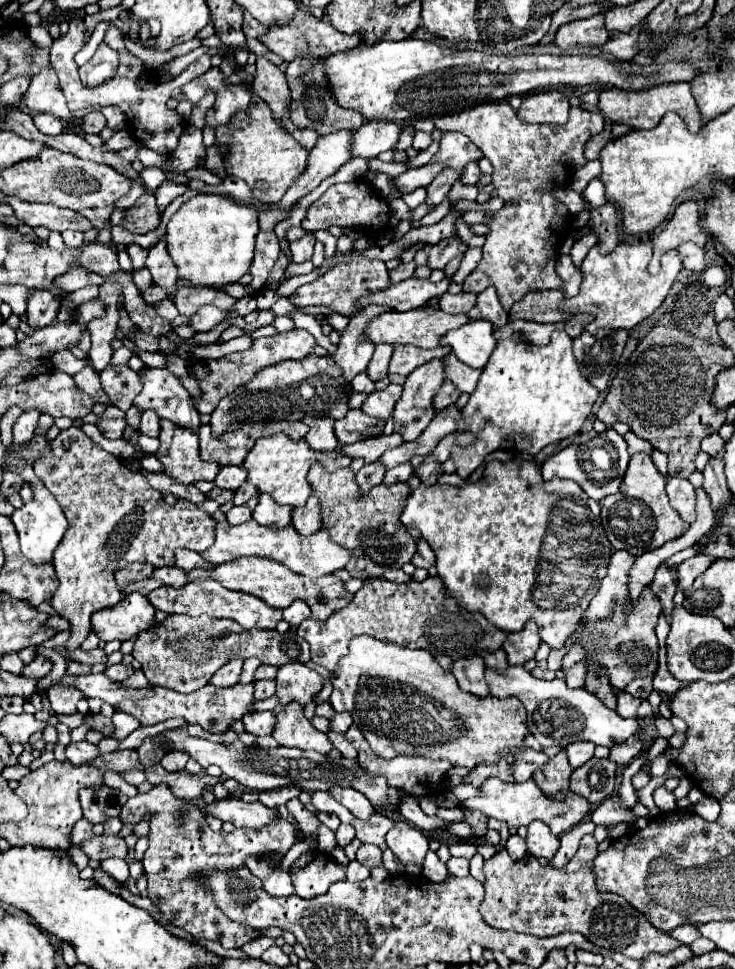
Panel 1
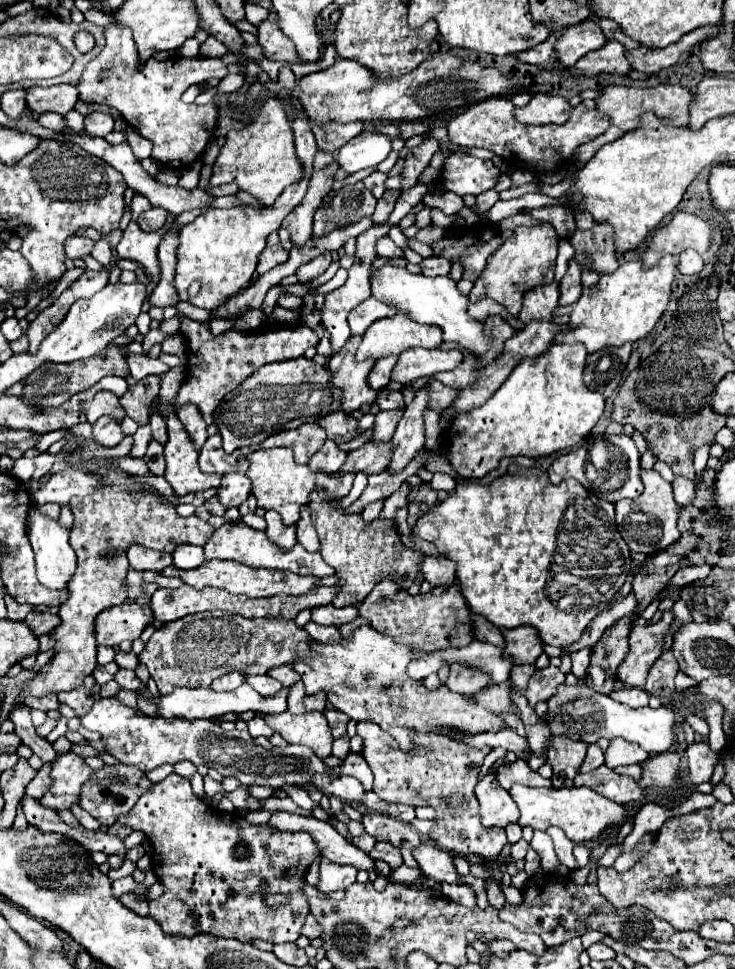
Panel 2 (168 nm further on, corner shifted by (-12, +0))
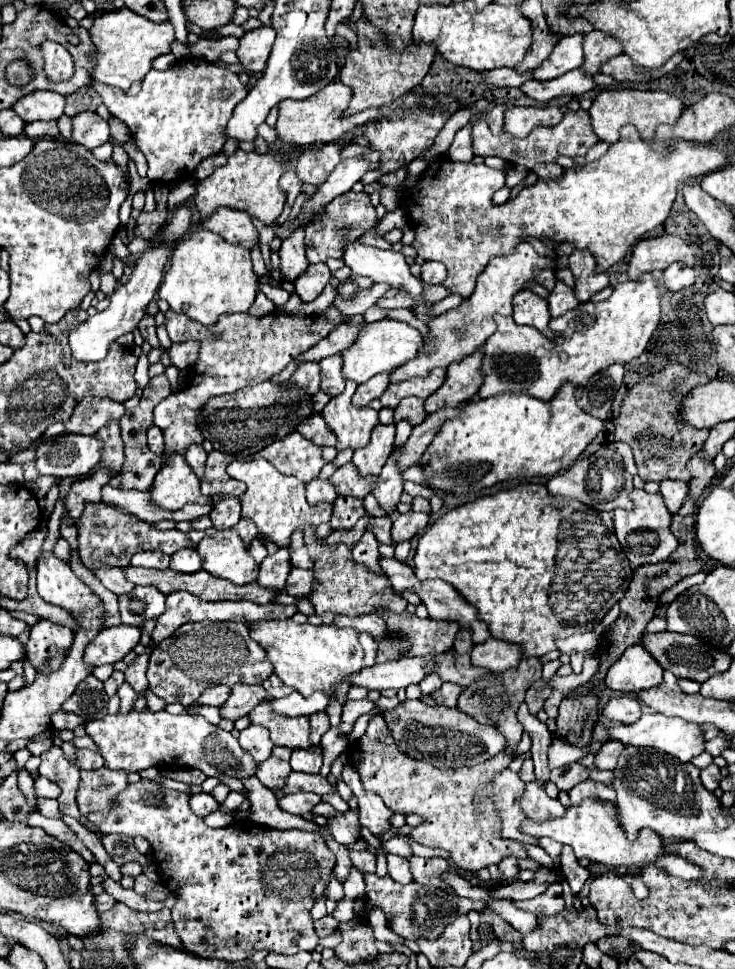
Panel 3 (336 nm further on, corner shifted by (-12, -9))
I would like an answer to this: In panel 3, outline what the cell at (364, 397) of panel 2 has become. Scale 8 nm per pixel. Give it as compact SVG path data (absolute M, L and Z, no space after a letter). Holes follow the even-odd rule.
M346 382L346 390L334 396L322 410L322 418L326 420L326 426L330 428L330 432L336 434L338 452L346 448L352 448L352 450L364 448L370 442L370 434L374 426L378 424L376 410L368 406L358 408L350 402L354 390L356 390L356 384Z

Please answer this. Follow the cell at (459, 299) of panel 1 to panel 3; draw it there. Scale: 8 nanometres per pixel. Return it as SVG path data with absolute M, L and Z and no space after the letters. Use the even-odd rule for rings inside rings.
M642 274L638 280L628 280L624 284L618 284L614 288L614 294L608 300L584 302L584 304L578 304L578 308L562 314L560 318L552 318L554 338L544 338L540 334L534 338L528 338L526 328L518 326L512 318L494 316L494 320L498 324L498 330L482 346L484 380L480 386L480 398L490 398L490 396L496 396L498 392L526 392L528 396L548 402L554 398L554 394L562 384L570 382L574 386L586 386L594 374L606 370L616 362L626 364L638 358L646 350L648 340L652 338L652 332L660 322L660 288L658 288L658 282L654 280L654 274ZM532 352L542 352L542 354L532 354ZM562 354L566 354L566 360L560 358Z

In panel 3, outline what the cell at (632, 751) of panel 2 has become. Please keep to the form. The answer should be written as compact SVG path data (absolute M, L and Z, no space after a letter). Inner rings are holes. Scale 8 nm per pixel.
M614 740L604 742L600 752L594 756L594 766L600 770L614 770L622 748L624 748L624 744L618 744L618 740L616 742Z

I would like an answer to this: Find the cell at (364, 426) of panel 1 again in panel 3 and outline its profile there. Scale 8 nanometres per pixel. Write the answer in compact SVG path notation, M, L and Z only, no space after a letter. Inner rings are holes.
M320 414L310 416L310 420L306 420L306 424L298 424L298 432L322 448L336 444L336 436L326 428L326 422Z

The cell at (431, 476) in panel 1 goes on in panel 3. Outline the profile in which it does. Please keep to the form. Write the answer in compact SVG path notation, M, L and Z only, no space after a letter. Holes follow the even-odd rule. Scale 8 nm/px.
M422 512L398 514L398 518L392 524L392 540L394 540L394 544L400 544L404 540L410 540L410 538L418 536L428 526L428 520L430 520L430 516L422 514Z

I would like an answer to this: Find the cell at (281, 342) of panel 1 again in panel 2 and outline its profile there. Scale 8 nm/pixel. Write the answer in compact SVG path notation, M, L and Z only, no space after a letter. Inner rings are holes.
M182 317L180 333L188 337L190 355L188 355L188 373L186 381L182 383L178 397L172 401L174 405L180 403L196 403L204 415L204 421L210 425L214 421L214 411L218 403L234 391L242 381L246 381L258 367L272 363L272 361L288 361L302 357L306 349L318 345L316 331L298 325L298 327L280 327L272 331L254 331L254 333L238 333L238 331L226 331L224 335L214 337L208 327L204 327L198 321L192 321L188 317Z

